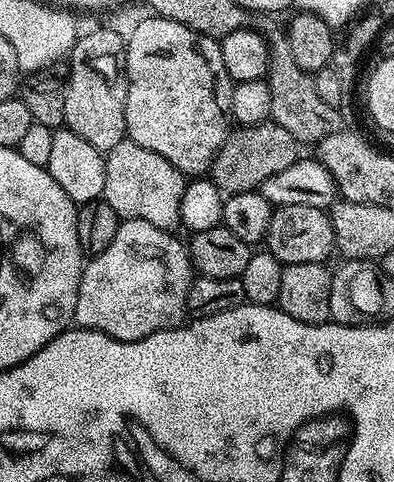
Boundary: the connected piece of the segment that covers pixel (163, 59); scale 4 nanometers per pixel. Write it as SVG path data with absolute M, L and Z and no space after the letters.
M142 17L133 26L125 43L125 75L129 81L125 105L128 141L159 152L163 160L186 176L204 175L231 133L231 92L235 83L223 66L221 43L170 18L148 17Z

